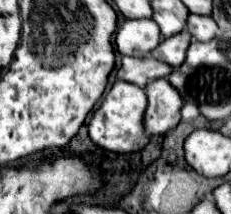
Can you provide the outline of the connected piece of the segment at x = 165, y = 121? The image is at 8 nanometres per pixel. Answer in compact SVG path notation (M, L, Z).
M155 79L153 83L149 83L145 87L147 91L147 109L145 109L145 119L143 119L143 125L145 125L145 131L147 133L167 133L171 131L173 127L177 127L179 123L179 109L183 105L183 99L181 95L171 87L171 83L167 79Z

